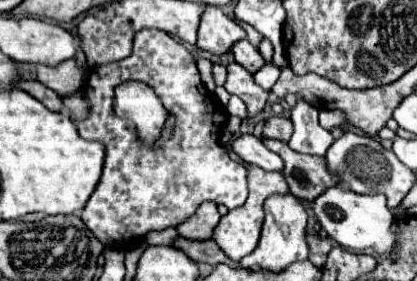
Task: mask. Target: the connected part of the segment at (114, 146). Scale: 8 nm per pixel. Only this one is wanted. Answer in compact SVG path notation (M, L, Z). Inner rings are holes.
M142 29L134 37L134 49L126 59L92 69L84 93L90 99L90 115L76 125L78 133L86 141L100 141L106 147L100 183L80 213L98 241L126 247L148 231L176 227L202 201L224 203L228 209L246 201L246 169L218 141L218 131L226 123L224 105L204 87L192 53L168 33ZM130 79L154 87L168 113L176 115L172 139L158 149L142 145L134 125L112 111L114 87Z

